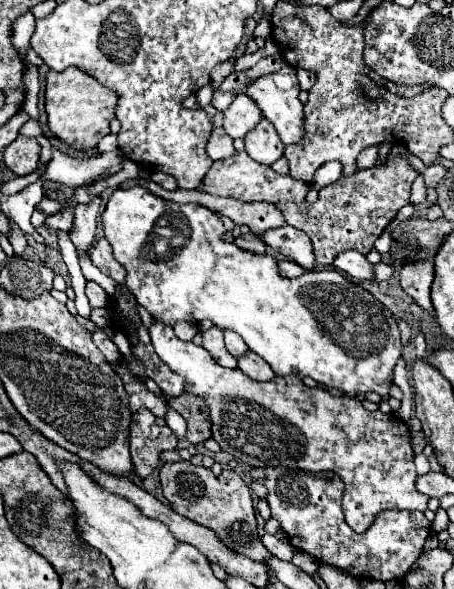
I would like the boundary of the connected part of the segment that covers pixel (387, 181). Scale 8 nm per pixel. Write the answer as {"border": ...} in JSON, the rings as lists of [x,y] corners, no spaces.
{"border":[[[394,146],[390,152],[390,162],[384,166],[374,166],[368,170],[356,170],[352,176],[340,176],[336,182],[324,186],[318,192],[318,202],[280,202],[276,208],[284,214],[286,224],[304,230],[314,246],[316,264],[332,266],[334,258],[346,250],[358,250],[368,254],[374,248],[376,238],[384,232],[398,210],[410,204],[410,186],[418,172],[400,158],[404,146]]]}

